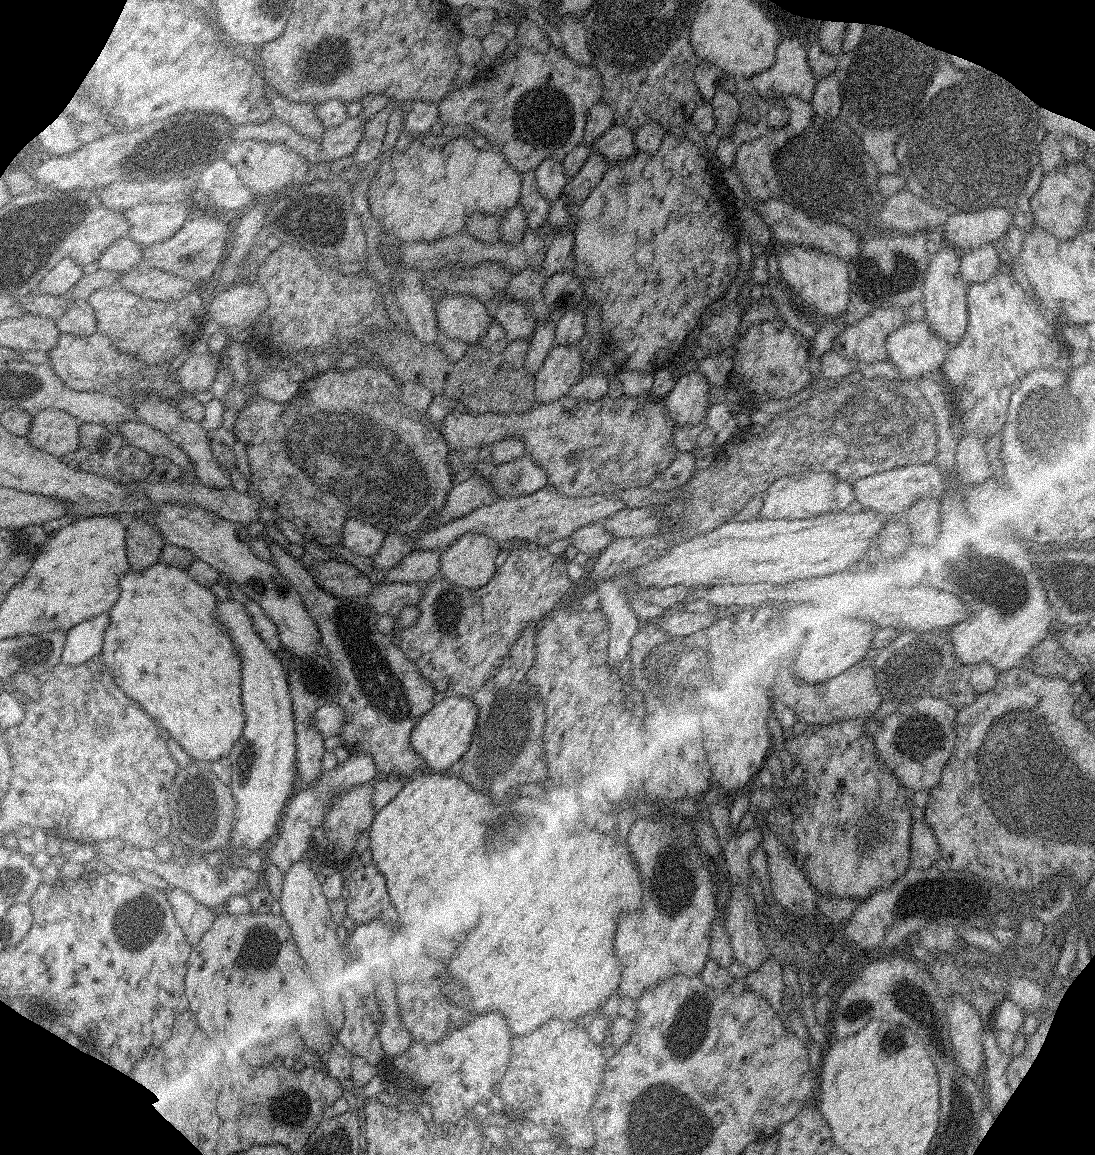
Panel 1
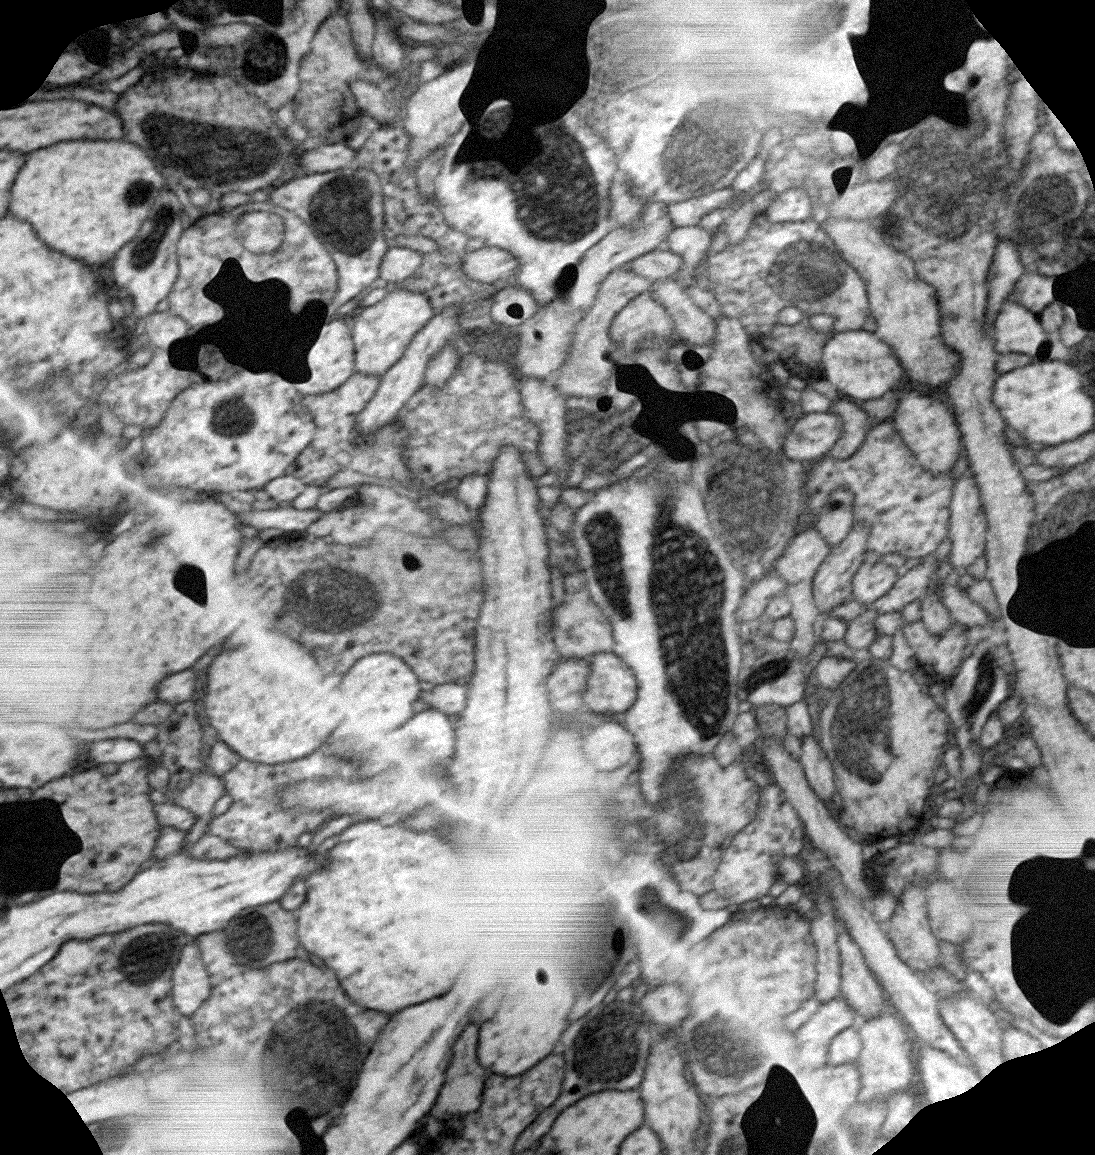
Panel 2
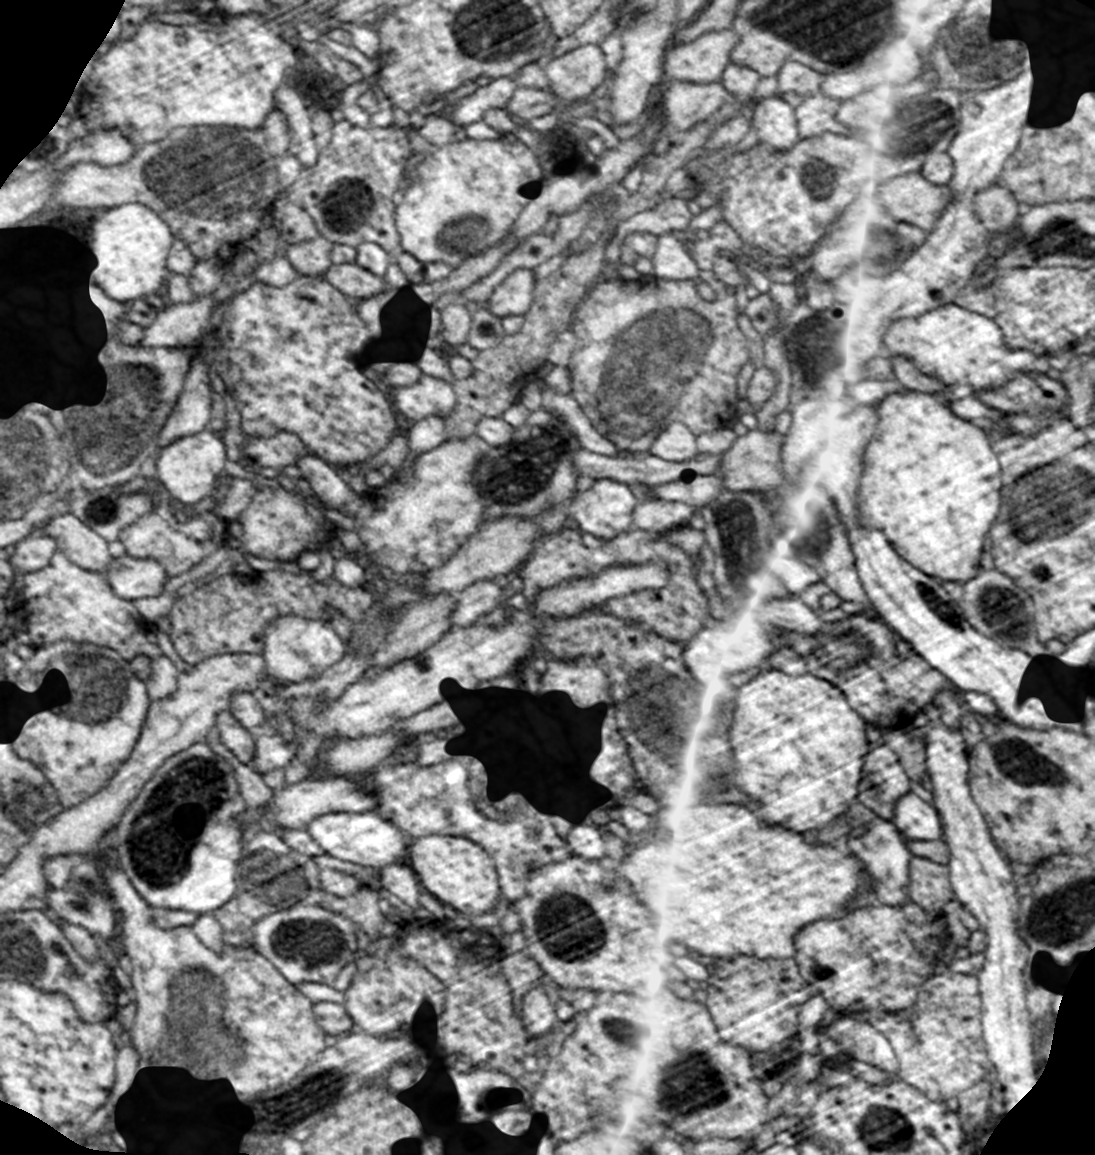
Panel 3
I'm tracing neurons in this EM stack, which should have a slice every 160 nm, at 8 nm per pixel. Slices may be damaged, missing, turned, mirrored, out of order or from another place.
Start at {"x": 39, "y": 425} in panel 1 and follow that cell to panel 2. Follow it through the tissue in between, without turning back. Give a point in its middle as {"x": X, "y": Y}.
{"x": 578, "y": 1153}

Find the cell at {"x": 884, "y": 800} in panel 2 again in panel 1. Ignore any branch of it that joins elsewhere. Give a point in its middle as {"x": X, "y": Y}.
{"x": 432, "y": 187}

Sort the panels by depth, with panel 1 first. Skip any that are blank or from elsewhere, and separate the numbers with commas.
1, 3, 2

